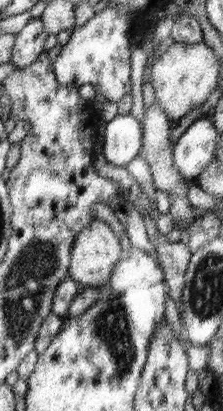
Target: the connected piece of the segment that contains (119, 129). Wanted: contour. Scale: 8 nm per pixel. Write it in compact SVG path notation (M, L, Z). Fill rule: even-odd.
M117 114L105 123L104 131L105 159L117 167L125 167L132 159L139 157L143 145L141 123L132 115Z

